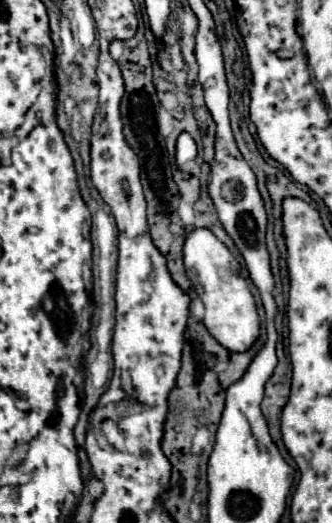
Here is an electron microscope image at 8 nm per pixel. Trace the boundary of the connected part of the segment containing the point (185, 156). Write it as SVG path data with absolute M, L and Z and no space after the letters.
M181 131L177 137L177 151L175 151L177 167L181 169L185 163L195 161L195 159L197 159L197 145L187 131Z

